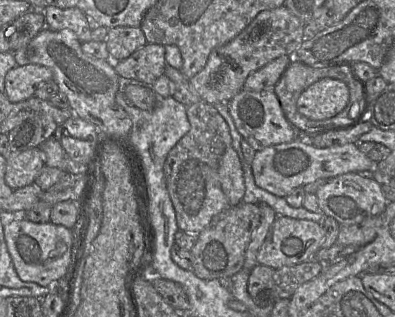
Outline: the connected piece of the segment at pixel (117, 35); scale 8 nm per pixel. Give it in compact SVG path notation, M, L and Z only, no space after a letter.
M140 26L109 28L105 42L110 59L113 62L128 58L132 53L148 43Z

